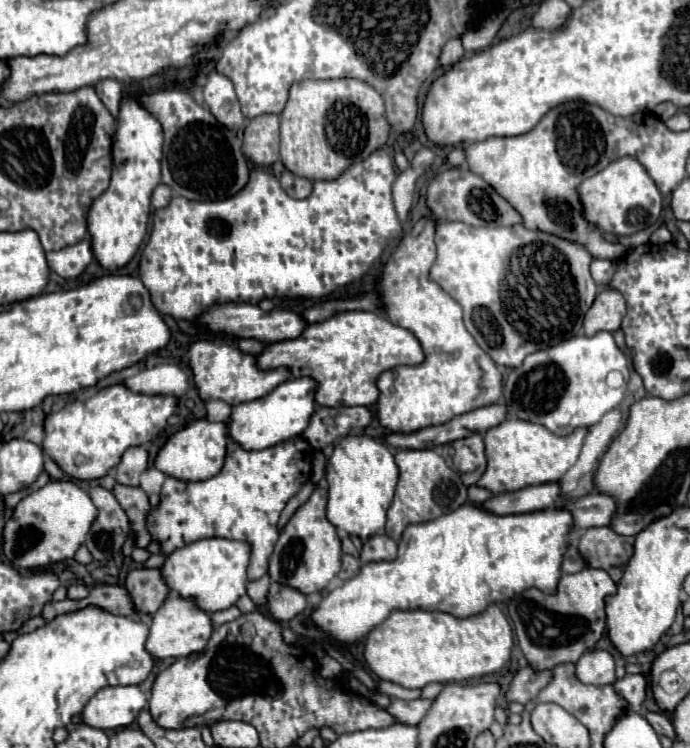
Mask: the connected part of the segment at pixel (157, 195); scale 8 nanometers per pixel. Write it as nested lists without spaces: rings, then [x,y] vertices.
[[[158,185],[156,189],[154,189],[154,193],[152,193],[152,205],[156,207],[156,209],[162,209],[164,205],[168,205],[168,201],[172,199],[172,191],[168,189],[168,185]]]

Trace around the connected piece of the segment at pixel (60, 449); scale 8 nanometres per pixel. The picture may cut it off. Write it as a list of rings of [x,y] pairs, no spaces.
[[[112,385],[100,389],[86,401],[72,401],[60,411],[48,415],[44,421],[46,439],[44,451],[74,479],[98,479],[116,467],[128,447],[148,443],[168,423],[178,409],[174,395],[142,395],[130,391],[126,385]]]

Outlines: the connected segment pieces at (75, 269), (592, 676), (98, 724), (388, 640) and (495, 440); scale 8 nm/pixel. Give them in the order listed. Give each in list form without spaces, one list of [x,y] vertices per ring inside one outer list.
[[[82,239],[76,245],[64,247],[60,251],[50,251],[46,257],[48,257],[50,269],[56,271],[60,277],[64,279],[78,277],[88,267],[88,263],[94,259],[92,243],[90,239]]]
[[[592,649],[576,663],[576,677],[588,685],[614,683],[614,657],[608,651]]]
[[[136,685],[106,687],[106,689],[100,689],[88,701],[80,717],[90,727],[110,731],[118,727],[128,727],[146,705],[148,705],[148,699]]]
[[[488,605],[484,613],[464,619],[440,611],[396,609],[382,625],[368,633],[364,659],[374,677],[406,689],[422,689],[428,683],[470,681],[498,673],[510,659],[512,643],[512,629],[496,605]]]
[[[508,419],[488,429],[484,435],[488,467],[482,479],[478,481],[478,485],[490,489],[492,493],[508,493],[528,485],[558,481],[576,463],[586,433],[588,429],[580,427],[580,429],[574,429],[570,435],[560,437],[544,429],[544,425],[536,425],[536,423],[520,421],[520,419]]]

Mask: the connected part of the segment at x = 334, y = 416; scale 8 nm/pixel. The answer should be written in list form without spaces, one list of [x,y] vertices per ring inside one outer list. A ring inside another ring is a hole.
[[[318,407],[310,419],[310,425],[302,433],[308,443],[322,451],[338,437],[350,433],[350,429],[364,429],[372,423],[374,415],[368,407]]]

